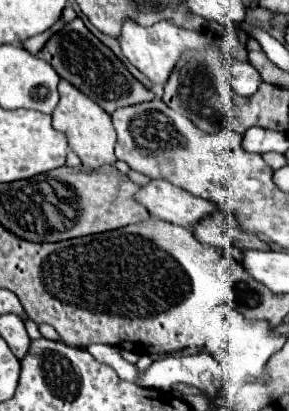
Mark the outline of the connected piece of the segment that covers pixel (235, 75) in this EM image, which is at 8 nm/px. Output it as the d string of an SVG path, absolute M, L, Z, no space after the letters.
M239 62L231 64L231 86L235 88L237 94L251 96L253 92L257 92L261 82L263 80L261 80L259 72L249 62L247 64L239 64Z

